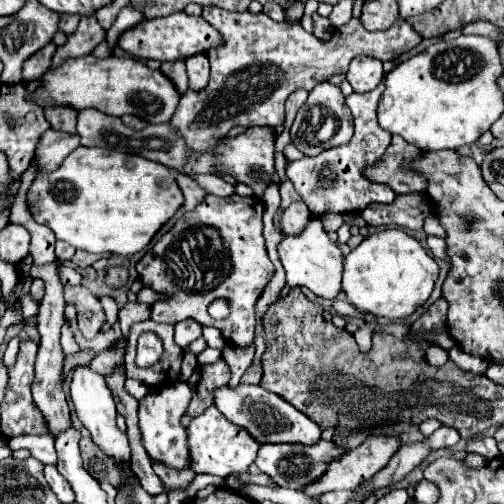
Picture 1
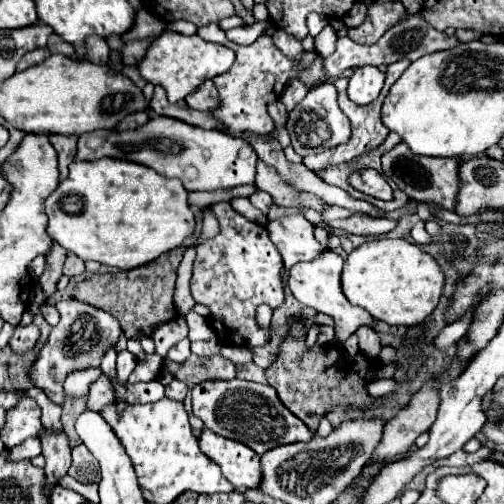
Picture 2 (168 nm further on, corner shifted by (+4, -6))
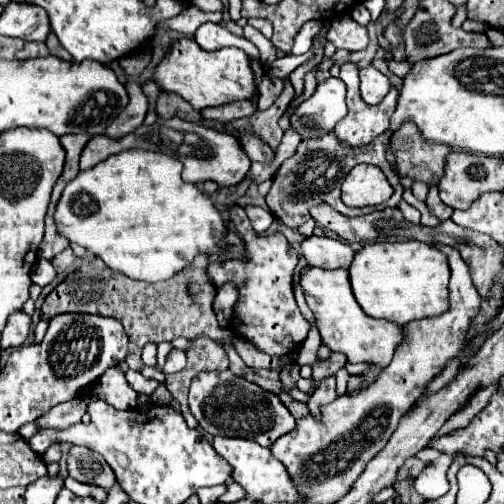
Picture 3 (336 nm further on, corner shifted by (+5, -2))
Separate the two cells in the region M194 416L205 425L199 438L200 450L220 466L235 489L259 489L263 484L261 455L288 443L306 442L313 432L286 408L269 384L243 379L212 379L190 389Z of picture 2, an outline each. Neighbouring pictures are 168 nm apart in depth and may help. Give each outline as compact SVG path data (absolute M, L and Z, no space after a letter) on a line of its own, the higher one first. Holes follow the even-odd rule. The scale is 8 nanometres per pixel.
M238 378L212 379L191 387L190 396L190 410L201 419L207 430L225 439L244 443L260 456L278 445L306 442L313 435L309 427L283 405L278 392L269 384Z
M207 428L199 438L200 450L220 466L235 489L259 489L263 484L261 456L233 439L225 439Z

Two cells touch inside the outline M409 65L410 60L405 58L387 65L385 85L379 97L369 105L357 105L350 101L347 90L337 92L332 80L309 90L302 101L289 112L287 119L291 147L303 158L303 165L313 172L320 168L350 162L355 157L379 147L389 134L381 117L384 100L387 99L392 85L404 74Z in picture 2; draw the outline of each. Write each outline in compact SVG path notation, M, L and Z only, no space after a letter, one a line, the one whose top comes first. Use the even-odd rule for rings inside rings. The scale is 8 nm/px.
M405 58L399 59L399 61L391 63L391 65L387 65L388 70L385 72L385 85L383 85L379 97L372 101L372 103L369 103L369 105L357 105L356 103L353 103L353 101L350 101L350 98L348 98L347 95L347 90L337 92L338 106L343 113L348 116L351 125L351 135L346 143L341 143L341 145L337 145L326 151L321 151L321 153L316 153L316 155L307 155L307 157L303 157L303 165L313 172L320 168L350 162L355 157L358 157L367 151L372 151L375 147L379 147L389 134L389 130L386 125L384 125L381 117L384 100L387 99L388 92L392 88L392 85L394 85L394 83L398 81L398 78L404 74L404 71L406 71L406 68L408 68L409 65L411 65L410 60Z
M332 80L315 86L308 94L289 112L287 130L290 134L291 147L301 157L316 155L321 151L346 143L351 135L348 116L338 106L337 88Z

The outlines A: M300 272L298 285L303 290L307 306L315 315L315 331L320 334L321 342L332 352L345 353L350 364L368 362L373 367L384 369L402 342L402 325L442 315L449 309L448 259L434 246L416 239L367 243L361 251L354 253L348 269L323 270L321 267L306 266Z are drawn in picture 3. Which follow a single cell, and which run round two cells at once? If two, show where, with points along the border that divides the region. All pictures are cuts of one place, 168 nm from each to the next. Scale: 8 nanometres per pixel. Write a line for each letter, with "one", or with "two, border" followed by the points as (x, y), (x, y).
A: two, border (348, 269), (348, 280), (356, 302), (371, 316), (385, 318), (401, 326)

